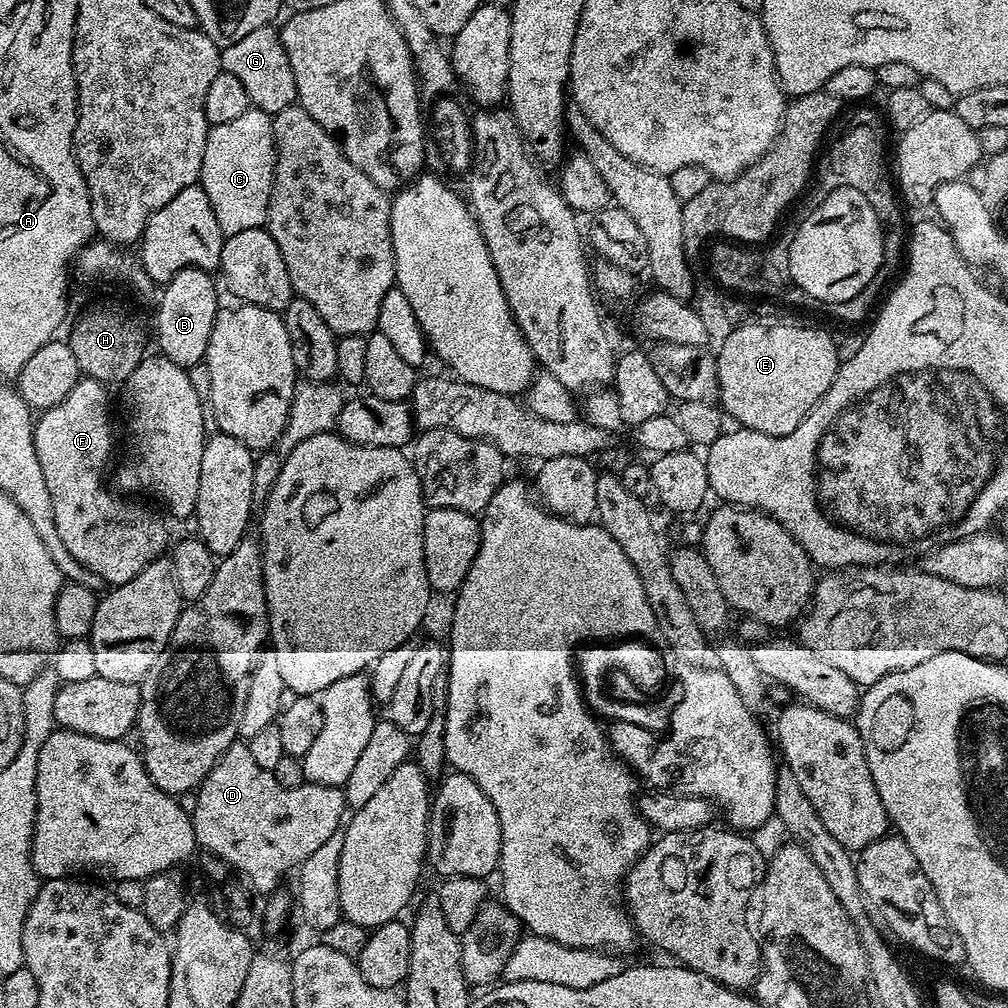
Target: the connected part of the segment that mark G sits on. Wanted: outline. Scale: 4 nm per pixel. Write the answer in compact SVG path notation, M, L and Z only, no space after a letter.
M275 27L259 28L246 34L239 42L220 49L220 66L238 78L248 95L251 107L269 114L286 110L286 106L297 103L294 72L290 70L290 60L280 41L280 33Z

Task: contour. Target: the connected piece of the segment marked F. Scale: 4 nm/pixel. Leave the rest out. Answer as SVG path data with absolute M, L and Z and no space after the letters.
M81 378L58 406L39 413L33 430L33 446L50 492L54 525L63 545L82 567L115 586L130 582L134 574L157 559L169 540L163 522L150 509L104 485L104 467L112 456L108 392L101 380Z

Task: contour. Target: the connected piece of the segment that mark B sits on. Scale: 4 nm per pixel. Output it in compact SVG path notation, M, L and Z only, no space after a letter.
M183 268L163 285L160 305L156 308L156 344L159 355L170 358L185 370L201 363L208 349L210 330L218 311L216 284L200 268Z

